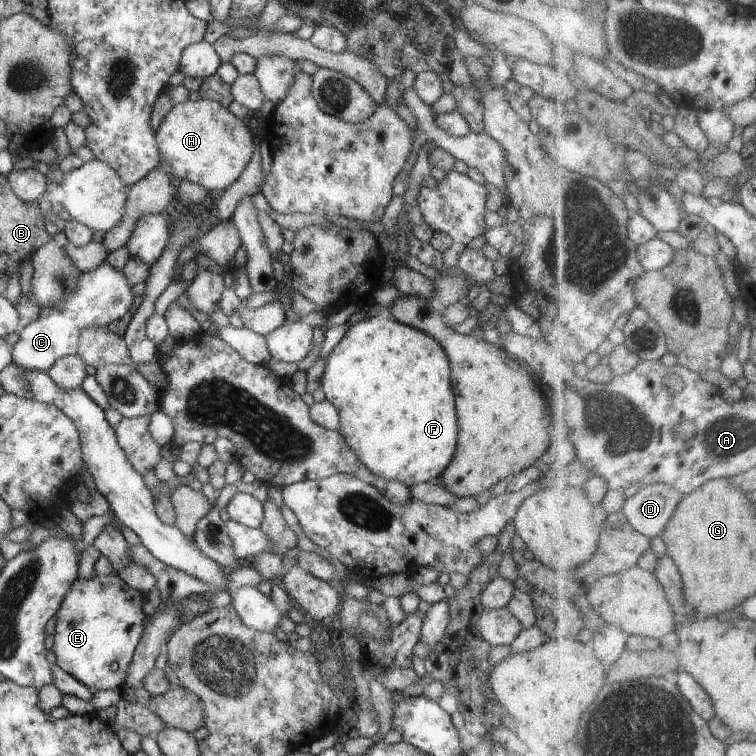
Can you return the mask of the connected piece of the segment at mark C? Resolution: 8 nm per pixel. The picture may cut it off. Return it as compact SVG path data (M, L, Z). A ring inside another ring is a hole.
M107 263L84 271L75 291L64 293L53 305L40 309L39 315L18 332L18 341L12 347L12 361L28 370L47 371L59 358L76 355L80 334L85 328L106 327L130 310L135 297L131 288L123 272Z

